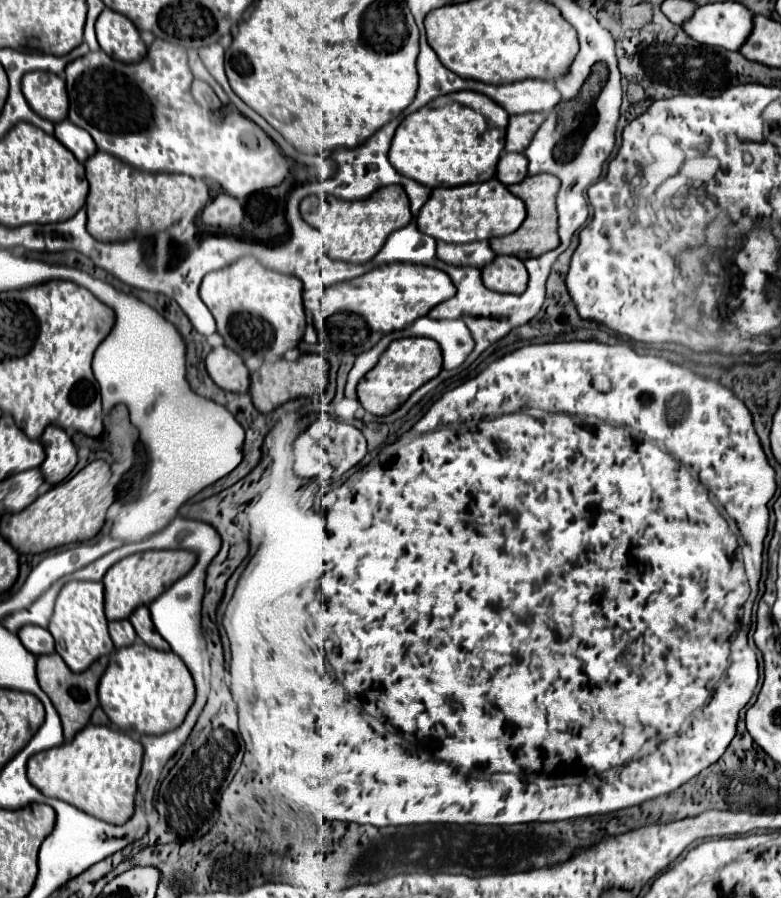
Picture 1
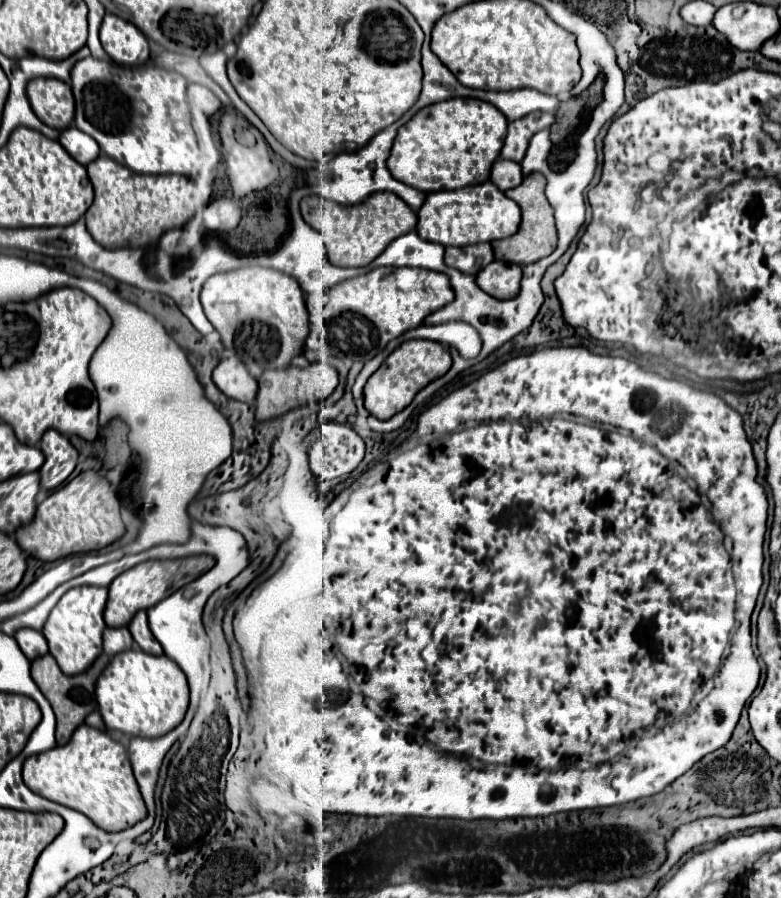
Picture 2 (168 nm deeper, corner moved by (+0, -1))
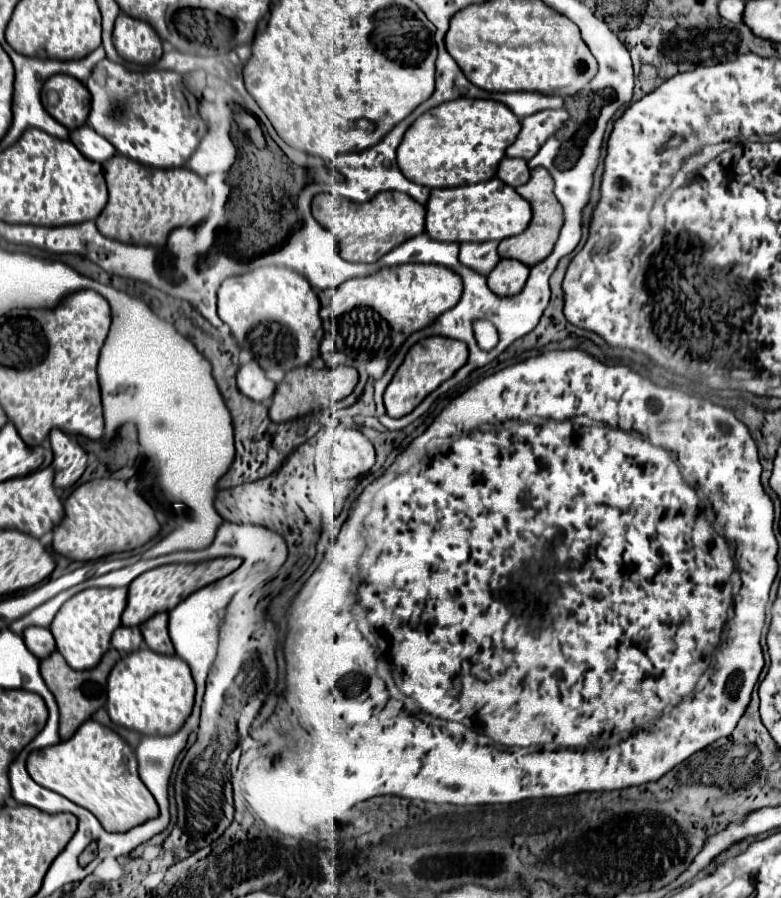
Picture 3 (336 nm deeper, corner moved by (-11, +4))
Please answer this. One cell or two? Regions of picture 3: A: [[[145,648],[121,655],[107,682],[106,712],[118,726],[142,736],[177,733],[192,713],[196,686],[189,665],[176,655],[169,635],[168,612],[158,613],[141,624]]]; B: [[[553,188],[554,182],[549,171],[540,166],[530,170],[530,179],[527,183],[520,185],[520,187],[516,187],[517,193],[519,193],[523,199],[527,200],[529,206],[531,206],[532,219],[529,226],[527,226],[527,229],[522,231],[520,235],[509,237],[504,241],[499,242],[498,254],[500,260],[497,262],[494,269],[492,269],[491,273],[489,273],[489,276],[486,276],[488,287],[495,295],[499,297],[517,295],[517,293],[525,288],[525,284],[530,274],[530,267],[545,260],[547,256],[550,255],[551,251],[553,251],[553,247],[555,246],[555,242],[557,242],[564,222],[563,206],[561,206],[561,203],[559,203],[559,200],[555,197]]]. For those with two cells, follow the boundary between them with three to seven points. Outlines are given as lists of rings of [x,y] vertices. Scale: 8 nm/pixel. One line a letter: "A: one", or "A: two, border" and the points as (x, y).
A: two, border (145, 647), (147, 646), (163, 654), (175, 654)
B: two, border (500, 258), (514, 258), (529, 267)

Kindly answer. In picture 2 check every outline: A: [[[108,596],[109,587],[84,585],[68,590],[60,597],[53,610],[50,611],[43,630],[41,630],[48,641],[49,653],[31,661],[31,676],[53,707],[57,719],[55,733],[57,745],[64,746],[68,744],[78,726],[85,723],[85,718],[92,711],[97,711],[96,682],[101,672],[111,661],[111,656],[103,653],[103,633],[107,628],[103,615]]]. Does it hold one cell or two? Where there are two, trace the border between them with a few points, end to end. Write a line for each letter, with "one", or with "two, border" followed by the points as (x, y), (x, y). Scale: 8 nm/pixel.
A: two, border (49, 652), (66, 674), (84, 671), (102, 653)

